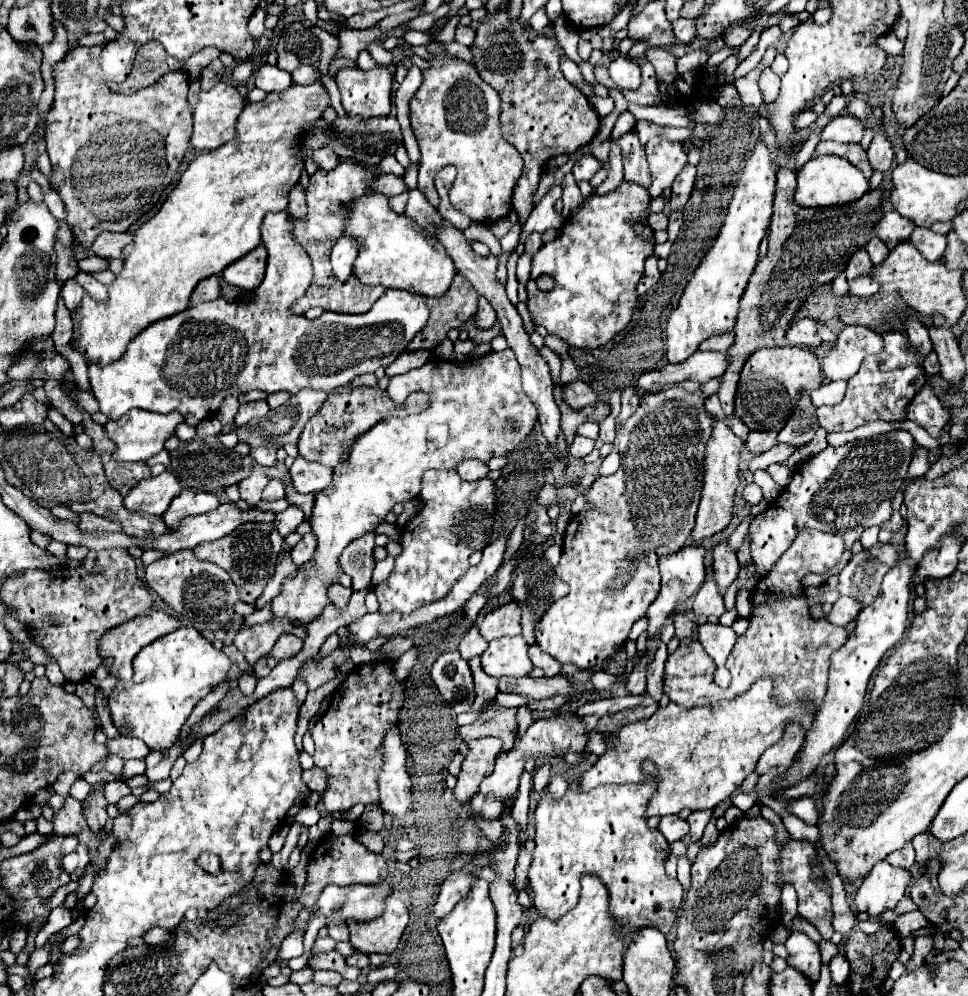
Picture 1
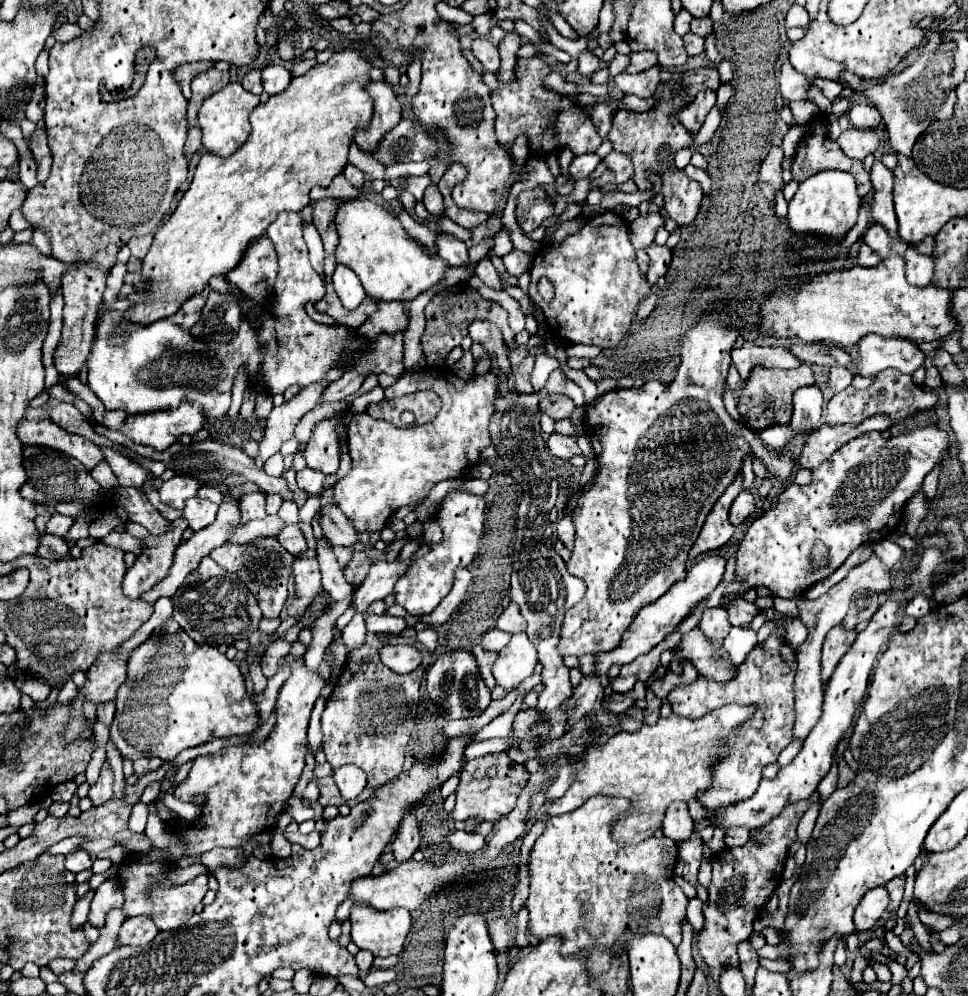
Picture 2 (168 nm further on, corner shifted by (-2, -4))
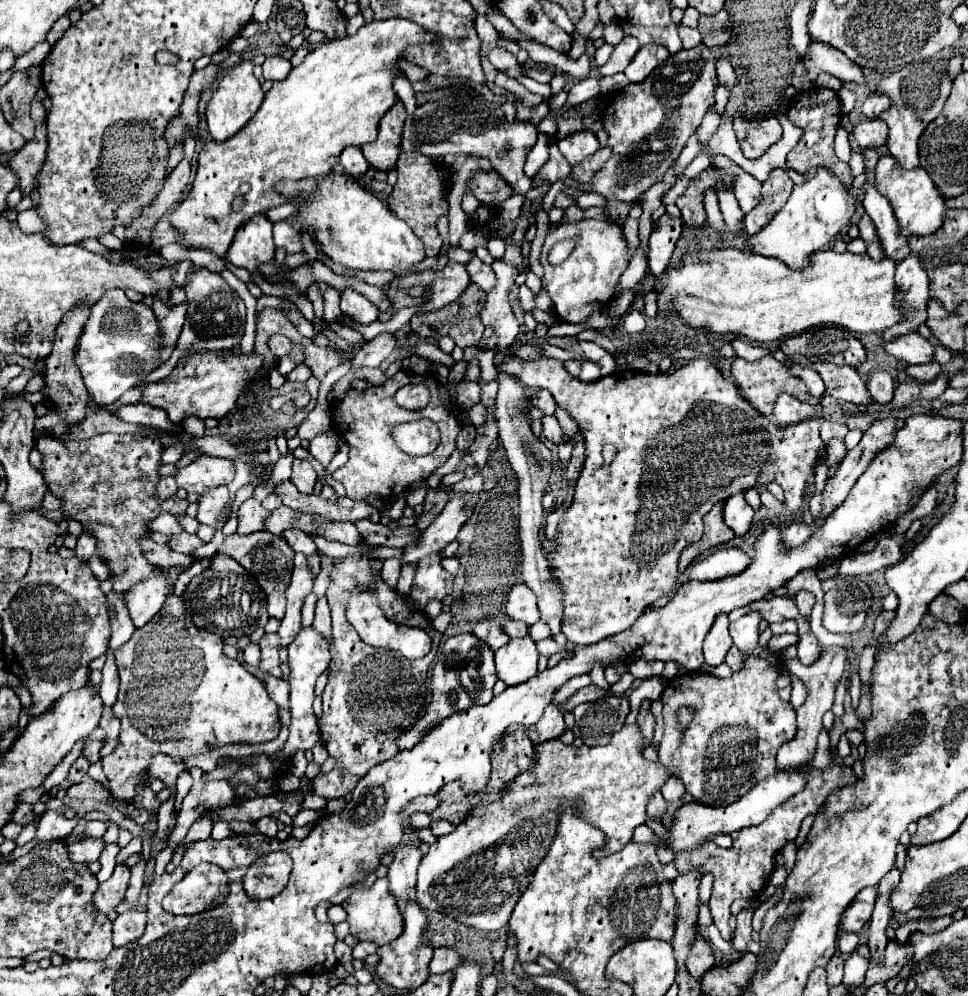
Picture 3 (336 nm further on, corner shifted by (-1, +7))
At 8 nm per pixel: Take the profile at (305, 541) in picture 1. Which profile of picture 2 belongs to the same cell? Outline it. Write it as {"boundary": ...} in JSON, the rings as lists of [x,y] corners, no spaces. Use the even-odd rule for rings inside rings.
{"boundary":[[[301,558],[293,562],[293,574],[295,574],[295,600],[289,608],[289,616],[301,616],[305,608],[315,600],[315,596],[321,594],[321,572],[317,558]]]}

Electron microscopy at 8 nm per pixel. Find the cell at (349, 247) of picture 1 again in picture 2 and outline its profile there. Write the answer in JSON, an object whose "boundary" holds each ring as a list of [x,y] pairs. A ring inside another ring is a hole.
{"boundary":[[[339,264],[335,268],[333,284],[335,284],[335,292],[341,298],[341,302],[343,302],[345,308],[357,308],[361,304],[361,300],[365,298],[365,290],[363,290],[359,278],[347,266]]]}

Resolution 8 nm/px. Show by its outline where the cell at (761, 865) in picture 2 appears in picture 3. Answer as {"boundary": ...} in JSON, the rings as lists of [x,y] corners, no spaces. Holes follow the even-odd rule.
{"boundary":[[[832,763],[826,769],[810,769],[812,771],[812,781],[804,785],[800,793],[794,797],[786,799],[766,821],[762,821],[756,827],[748,827],[740,831],[740,837],[734,841],[732,849],[722,849],[716,843],[706,843],[694,851],[680,851],[675,854],[674,864],[679,874],[687,873],[696,869],[700,873],[712,873],[714,875],[714,885],[712,885],[712,897],[710,897],[710,911],[714,917],[714,925],[720,929],[722,937],[730,941],[730,905],[736,899],[754,899],[768,883],[772,871],[774,871],[774,855],[790,841],[798,837],[802,819],[808,817],[810,813],[816,813],[818,807],[824,803],[824,799],[830,795],[830,791],[846,785],[854,785],[856,777],[854,771],[846,765]]]}

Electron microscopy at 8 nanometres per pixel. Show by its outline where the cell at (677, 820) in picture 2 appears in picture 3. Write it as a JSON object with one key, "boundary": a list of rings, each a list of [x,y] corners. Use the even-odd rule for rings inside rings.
{"boundary":[[[668,777],[666,785],[662,785],[662,795],[668,803],[680,803],[680,797],[684,795],[684,785],[678,777]]]}

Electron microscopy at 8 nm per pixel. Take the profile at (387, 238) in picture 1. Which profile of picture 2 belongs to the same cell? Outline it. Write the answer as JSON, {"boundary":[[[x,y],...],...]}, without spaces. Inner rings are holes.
{"boundary":[[[371,200],[345,202],[337,210],[335,226],[339,232],[337,262],[349,266],[361,278],[361,284],[371,298],[411,302],[445,278],[449,264],[443,264],[439,256],[427,252],[423,244],[409,238],[401,222]]]}

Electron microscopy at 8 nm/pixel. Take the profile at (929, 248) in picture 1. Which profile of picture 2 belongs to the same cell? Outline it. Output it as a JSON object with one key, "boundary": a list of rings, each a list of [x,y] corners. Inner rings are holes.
{"boundary":[[[909,246],[903,258],[907,262],[907,280],[911,284],[923,286],[923,284],[931,282],[931,276],[933,276],[933,270],[935,270],[933,256],[919,254],[915,246]]]}

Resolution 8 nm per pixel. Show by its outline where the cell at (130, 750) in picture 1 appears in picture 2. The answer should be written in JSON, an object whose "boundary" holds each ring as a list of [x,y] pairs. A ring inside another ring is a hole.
{"boundary":[[[139,758],[139,760],[133,762],[133,770],[135,770],[137,776],[143,776],[143,774],[147,774],[149,770],[159,768],[161,764],[163,764],[163,760],[159,760],[159,758]]]}

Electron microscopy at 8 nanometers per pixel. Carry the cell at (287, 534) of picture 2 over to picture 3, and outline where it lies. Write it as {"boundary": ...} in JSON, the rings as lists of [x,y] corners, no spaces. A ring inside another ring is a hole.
{"boundary":[[[286,529],[286,531],[282,533],[282,537],[286,539],[286,543],[288,543],[296,553],[302,553],[302,555],[306,555],[306,557],[310,557],[310,555],[316,553],[314,541],[312,541],[304,531],[300,531],[300,529]]]}

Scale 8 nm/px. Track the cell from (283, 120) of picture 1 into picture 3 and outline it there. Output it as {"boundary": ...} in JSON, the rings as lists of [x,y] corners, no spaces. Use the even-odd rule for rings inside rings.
{"boundary":[[[392,17],[384,21],[372,21],[342,41],[328,41],[310,51],[302,65],[294,67],[284,81],[272,85],[258,113],[246,127],[242,127],[240,133],[226,139],[224,143],[210,141],[204,145],[198,157],[198,171],[192,191],[170,215],[170,223],[178,229],[182,241],[190,243],[190,247],[204,247],[222,257],[228,251],[236,229],[244,221],[248,221],[252,215],[266,213],[270,207],[286,203],[286,199],[272,189],[274,183],[288,177],[304,179],[324,175],[340,163],[340,153],[344,147],[362,147],[374,141],[378,135],[378,121],[398,99],[394,91],[394,79],[404,75],[398,67],[398,61],[404,57],[406,47],[434,41],[440,41],[436,33],[424,31],[420,25],[408,19]],[[244,183],[248,185],[246,193],[242,193]]]}

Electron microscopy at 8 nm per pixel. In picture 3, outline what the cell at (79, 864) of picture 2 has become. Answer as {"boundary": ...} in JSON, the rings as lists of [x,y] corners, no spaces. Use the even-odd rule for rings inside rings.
{"boundary":[[[82,839],[78,843],[68,845],[70,851],[70,859],[74,863],[92,863],[98,861],[100,853],[104,851],[104,841],[102,839]]]}

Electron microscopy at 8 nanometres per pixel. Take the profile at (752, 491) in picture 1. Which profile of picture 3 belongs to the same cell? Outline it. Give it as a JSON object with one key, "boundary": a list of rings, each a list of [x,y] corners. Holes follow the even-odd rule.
{"boundary":[[[742,493],[732,495],[730,499],[724,501],[724,523],[738,535],[746,535],[752,527],[752,517],[754,517],[754,509],[746,503]]]}

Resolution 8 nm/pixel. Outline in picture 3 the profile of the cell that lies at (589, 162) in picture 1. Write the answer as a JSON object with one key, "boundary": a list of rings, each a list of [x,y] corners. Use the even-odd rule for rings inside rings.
{"boundary":[[[578,131],[564,139],[558,139],[558,149],[568,159],[570,165],[576,165],[582,159],[586,159],[590,153],[598,151],[598,139],[590,131]]]}

